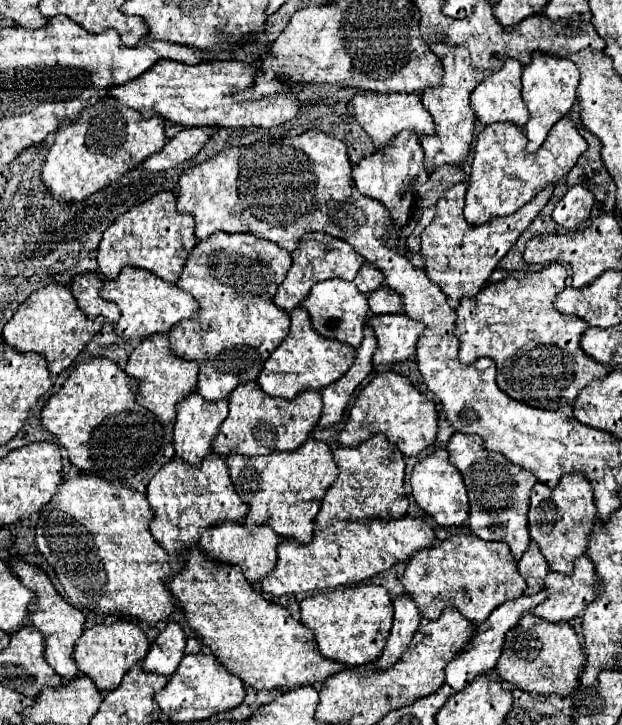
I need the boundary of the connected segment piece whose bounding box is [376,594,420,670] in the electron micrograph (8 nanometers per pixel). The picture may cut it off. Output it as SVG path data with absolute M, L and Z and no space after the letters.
M402 594L400 598L396 598L394 612L396 612L394 624L392 624L386 648L384 648L382 656L376 660L376 668L380 668L380 670L392 668L400 660L400 656L406 652L406 648L420 624L420 612L408 594Z

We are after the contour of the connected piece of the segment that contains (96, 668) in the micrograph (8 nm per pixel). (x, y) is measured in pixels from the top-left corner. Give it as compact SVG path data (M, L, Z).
M114 620L112 624L96 624L94 628L86 630L74 646L72 660L84 676L92 678L100 692L110 692L116 690L122 682L122 676L148 654L148 648L150 642L136 624L126 620Z

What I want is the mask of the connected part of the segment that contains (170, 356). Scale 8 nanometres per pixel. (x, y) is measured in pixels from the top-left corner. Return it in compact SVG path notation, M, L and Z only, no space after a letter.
M154 334L142 340L142 344L132 350L124 372L140 380L140 392L136 396L140 406L154 412L164 422L176 420L176 404L190 396L198 384L198 364L178 358L170 348L168 334Z

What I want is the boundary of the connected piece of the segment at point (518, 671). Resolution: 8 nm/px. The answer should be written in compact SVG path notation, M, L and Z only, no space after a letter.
M528 612L520 620L520 624L508 632L502 656L494 670L502 680L518 686L524 692L536 696L548 696L548 694L568 696L578 686L582 668L584 668L584 654L572 626L568 622L552 624Z

